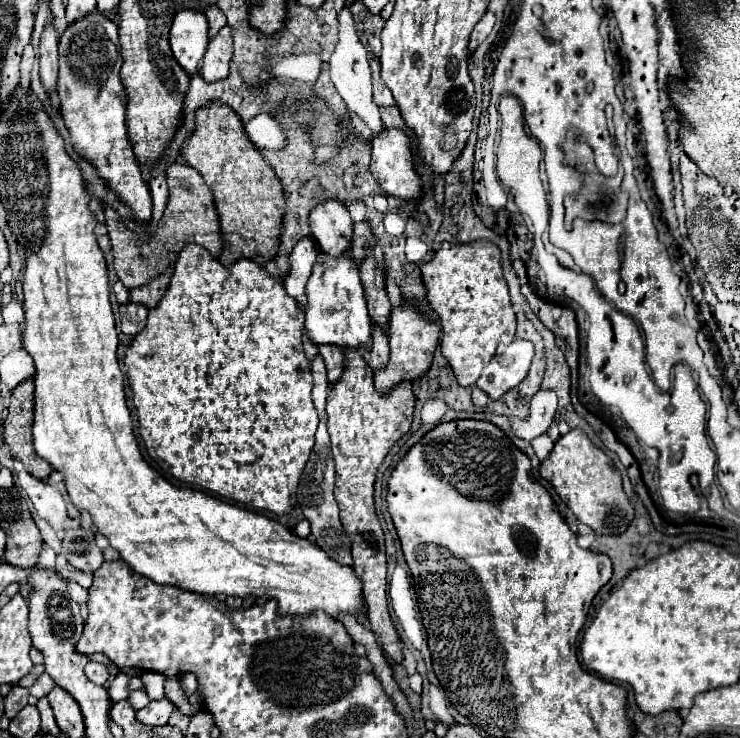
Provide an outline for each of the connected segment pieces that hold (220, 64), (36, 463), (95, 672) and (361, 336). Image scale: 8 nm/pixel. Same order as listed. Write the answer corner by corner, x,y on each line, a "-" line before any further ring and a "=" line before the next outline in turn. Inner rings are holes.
224,26
214,40
210,40
208,50
202,60
200,74
206,82
216,82
220,78
228,76
228,64
232,58
232,38
230,38
230,28
=
32,378
20,382
12,390
8,414
4,418
4,442
10,446
12,458
20,460
26,470
36,478
48,478
52,466
36,456
32,448
32,398
34,382
=
88,662
86,668
84,668
84,672
86,672
88,680
92,680
92,682
98,684
98,686
104,686
106,680
108,680
108,670
106,670
106,666
96,664
96,662
=
320,252
306,284
306,296
306,332
314,344
338,344
350,348
360,344
370,346
372,320
366,310
360,270
350,252
342,252
340,256
328,256
328,252

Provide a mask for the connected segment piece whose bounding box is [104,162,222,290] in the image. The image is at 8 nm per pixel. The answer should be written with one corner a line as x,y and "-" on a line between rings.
174,162
166,168
166,182
168,182
168,202
152,240
140,240
140,236
134,230
128,230
118,210
114,210
110,204
104,204
104,222
112,242
114,270
120,282
130,290
144,286
150,278
164,272
166,266
176,260
178,252
186,242
206,246
206,250
214,258
220,256
220,248
222,248
220,226
208,184
192,166
186,166
182,162

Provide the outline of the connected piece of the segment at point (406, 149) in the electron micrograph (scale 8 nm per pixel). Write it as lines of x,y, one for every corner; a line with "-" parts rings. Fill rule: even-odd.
396,128
382,130
376,138
372,138
372,162
370,172
378,180
380,188
394,198
406,200
406,202
420,202
422,198
422,180
414,170
414,154
410,148
410,138

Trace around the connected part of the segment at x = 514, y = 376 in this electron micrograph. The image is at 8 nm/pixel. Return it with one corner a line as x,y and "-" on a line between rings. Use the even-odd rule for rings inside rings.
514,340
508,346
500,344
490,364
482,370
482,376
476,382
478,388
482,388
492,400
498,400
526,378
532,356
534,346
528,340

